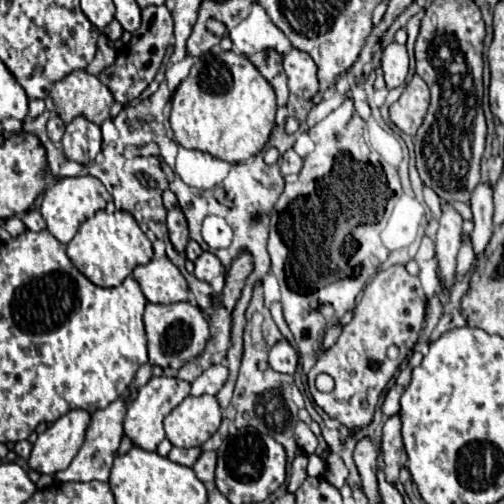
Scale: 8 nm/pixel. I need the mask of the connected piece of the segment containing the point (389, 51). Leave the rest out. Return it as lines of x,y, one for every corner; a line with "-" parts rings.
391,42
381,56
381,68
385,74
385,84
387,88
397,88
405,82
407,78
407,68
409,68
409,58
407,50
403,44

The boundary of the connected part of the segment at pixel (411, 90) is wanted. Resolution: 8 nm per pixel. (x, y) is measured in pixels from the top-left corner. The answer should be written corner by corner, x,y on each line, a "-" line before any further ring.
415,74
411,82
405,86
399,100
391,104
389,118
401,132
415,136
417,128
425,118
427,108
429,108
429,88
423,82
423,78

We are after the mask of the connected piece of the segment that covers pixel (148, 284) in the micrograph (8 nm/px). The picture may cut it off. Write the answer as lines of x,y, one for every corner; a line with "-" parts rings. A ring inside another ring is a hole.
169,258
151,260
145,266
137,266
133,270
133,278
139,282
149,302
171,304
187,300
187,282

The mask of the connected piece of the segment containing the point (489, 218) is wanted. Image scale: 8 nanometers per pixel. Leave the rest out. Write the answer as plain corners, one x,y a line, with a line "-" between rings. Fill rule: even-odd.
479,184
475,192
471,194
471,210
473,210
473,234
471,234
471,244
475,250
475,256
481,258
485,254
485,248
491,240
493,234
493,200
491,200
491,186
489,184

